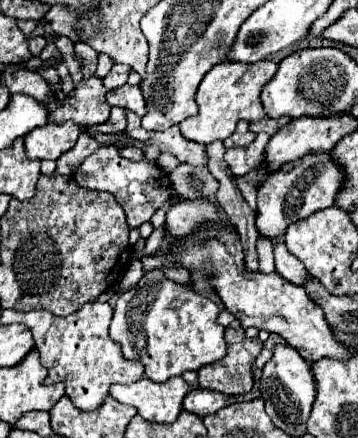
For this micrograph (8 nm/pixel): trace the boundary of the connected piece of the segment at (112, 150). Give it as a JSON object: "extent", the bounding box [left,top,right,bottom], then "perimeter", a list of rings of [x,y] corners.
{"extent":[72,144,174,228],"perimeter":[[[110,144],[110,146],[100,146],[94,154],[90,154],[78,170],[72,174],[72,178],[82,186],[90,190],[106,190],[114,194],[118,204],[124,208],[126,220],[130,228],[136,228],[152,218],[152,214],[174,194],[172,186],[168,180],[160,180],[162,170],[154,166],[150,160],[140,160],[140,162],[130,162],[120,156],[120,148]]]}

